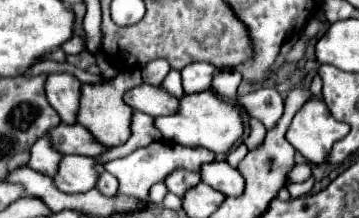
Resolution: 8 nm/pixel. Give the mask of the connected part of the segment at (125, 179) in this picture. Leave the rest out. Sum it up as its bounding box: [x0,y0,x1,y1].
[104,141,214,199]

